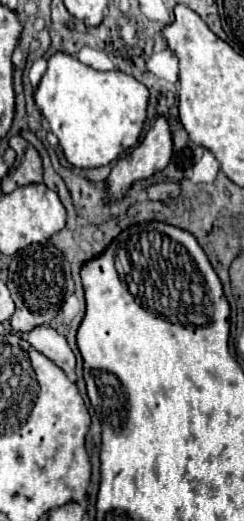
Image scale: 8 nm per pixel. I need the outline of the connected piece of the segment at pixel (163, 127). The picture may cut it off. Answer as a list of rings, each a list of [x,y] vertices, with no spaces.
[[[158,115],[144,139],[124,157],[118,159],[108,177],[108,197],[120,199],[126,189],[138,181],[162,171],[172,155],[172,133],[166,115]]]

